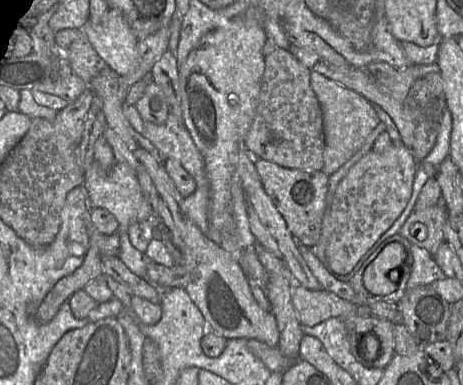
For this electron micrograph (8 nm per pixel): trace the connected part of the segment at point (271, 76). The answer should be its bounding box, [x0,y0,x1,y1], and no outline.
[243,48,324,171]

